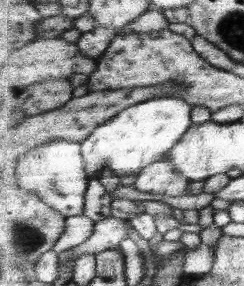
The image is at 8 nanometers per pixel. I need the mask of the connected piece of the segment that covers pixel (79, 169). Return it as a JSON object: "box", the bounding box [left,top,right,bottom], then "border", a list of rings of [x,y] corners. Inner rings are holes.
{"box":[16,140,92,217],"border":[[[52,140],[28,154],[19,154],[19,162],[20,168],[16,170],[16,176],[18,176],[20,189],[36,192],[42,201],[66,217],[85,214],[92,177],[87,172],[83,145],[80,142]]]}

